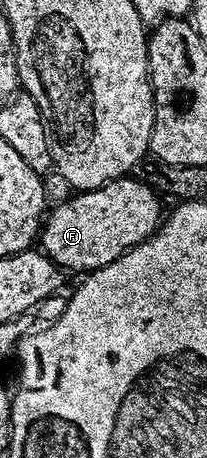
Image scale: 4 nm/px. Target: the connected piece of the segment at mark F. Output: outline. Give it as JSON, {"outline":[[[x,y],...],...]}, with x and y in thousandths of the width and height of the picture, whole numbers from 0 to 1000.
{"outline":[[[652,382],[570,386],[541,402],[493,404],[464,413],[411,413],[367,419],[357,428],[362,432],[343,430],[329,439],[256,450],[251,456],[242,450],[237,472],[203,485],[179,511],[203,552],[309,592],[343,585],[353,594],[382,596],[377,600],[401,600],[473,587],[488,579],[546,574],[594,550],[667,535],[676,526],[705,526],[778,489],[763,448],[763,439],[778,437],[773,424]]]}

